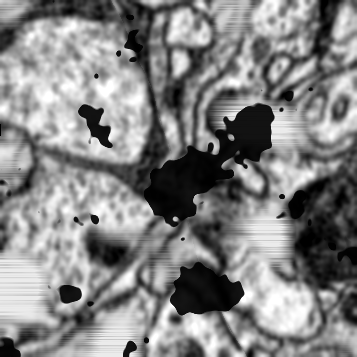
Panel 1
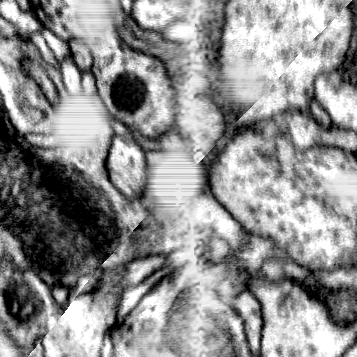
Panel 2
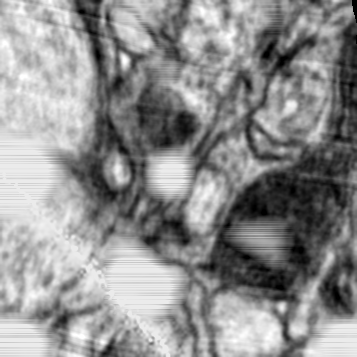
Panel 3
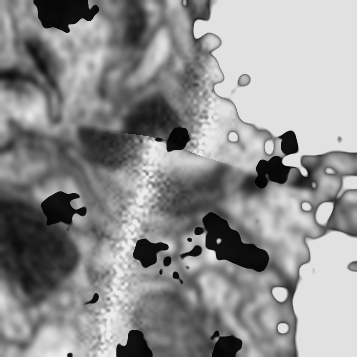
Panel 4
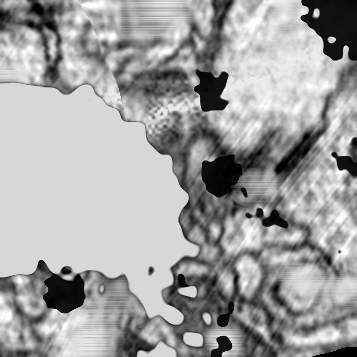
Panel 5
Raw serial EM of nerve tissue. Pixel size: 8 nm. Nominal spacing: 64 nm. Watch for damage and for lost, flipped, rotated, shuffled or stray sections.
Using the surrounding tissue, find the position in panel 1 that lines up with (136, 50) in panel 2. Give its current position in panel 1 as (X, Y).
(217, 72)

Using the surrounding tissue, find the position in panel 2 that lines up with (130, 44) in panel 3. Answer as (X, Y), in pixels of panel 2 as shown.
(162, 19)

